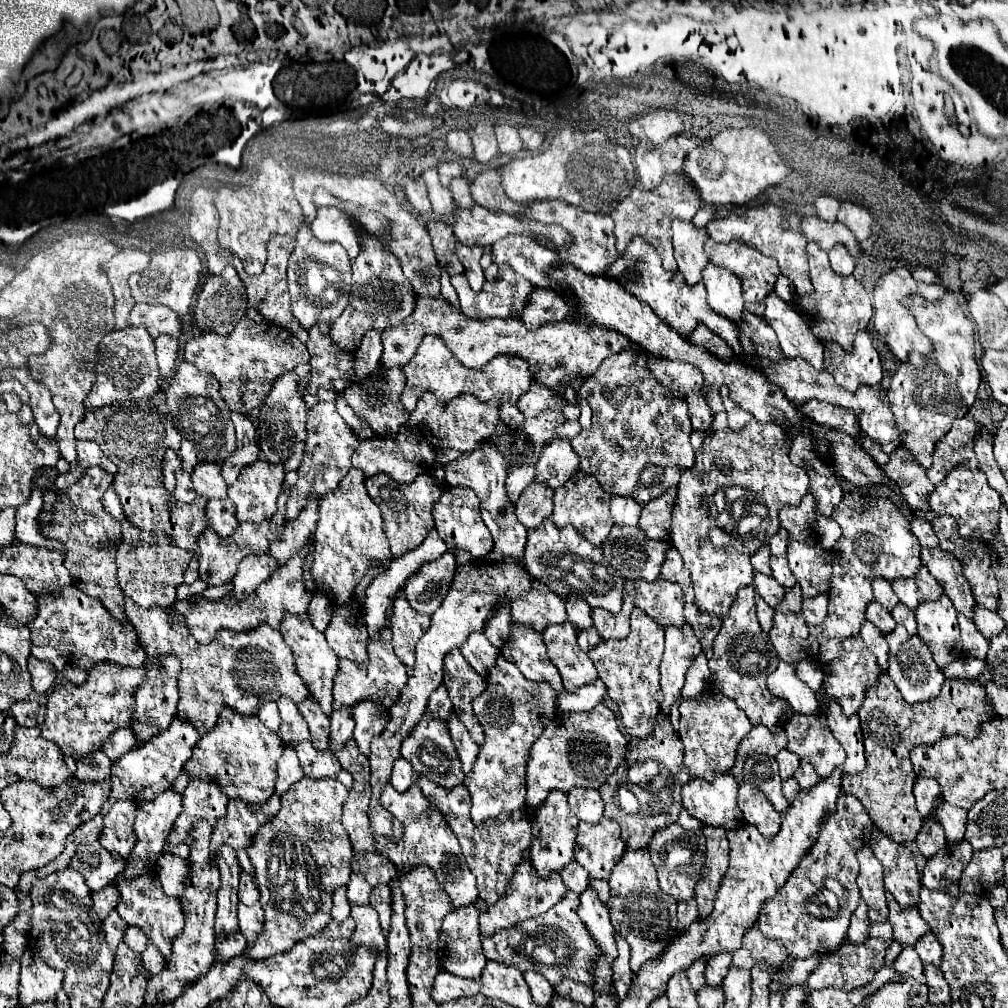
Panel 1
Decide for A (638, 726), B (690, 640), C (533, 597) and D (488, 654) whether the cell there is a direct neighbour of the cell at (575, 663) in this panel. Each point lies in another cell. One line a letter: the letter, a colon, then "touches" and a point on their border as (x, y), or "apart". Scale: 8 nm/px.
A: touches (593, 664)
B: apart
C: touches (552, 624)
D: apart

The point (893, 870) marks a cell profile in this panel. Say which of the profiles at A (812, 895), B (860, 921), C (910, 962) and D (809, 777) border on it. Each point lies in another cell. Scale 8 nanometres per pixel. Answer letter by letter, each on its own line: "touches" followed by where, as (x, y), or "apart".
A: touches (869, 835)
B: apart
C: apart
D: apart

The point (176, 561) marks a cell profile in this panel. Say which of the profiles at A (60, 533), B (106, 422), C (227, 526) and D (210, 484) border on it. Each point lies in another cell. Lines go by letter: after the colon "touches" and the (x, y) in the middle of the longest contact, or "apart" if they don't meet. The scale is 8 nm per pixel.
A: touches (115, 563)
B: touches (158, 533)
C: apart
D: apart

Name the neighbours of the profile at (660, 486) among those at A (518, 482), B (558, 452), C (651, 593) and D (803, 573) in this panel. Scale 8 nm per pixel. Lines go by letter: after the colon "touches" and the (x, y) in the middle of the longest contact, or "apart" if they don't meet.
A: apart
B: touches (576, 454)
C: apart
D: apart

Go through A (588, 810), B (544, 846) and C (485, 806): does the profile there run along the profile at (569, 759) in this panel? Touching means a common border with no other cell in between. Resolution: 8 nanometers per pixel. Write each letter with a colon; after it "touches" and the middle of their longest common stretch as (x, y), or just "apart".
A: touches (582, 787)
B: touches (548, 796)
C: touches (528, 758)

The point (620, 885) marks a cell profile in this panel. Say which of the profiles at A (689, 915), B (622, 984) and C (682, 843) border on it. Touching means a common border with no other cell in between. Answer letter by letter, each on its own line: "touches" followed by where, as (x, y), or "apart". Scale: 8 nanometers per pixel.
A: touches (677, 917)
B: touches (629, 950)
C: touches (658, 877)

